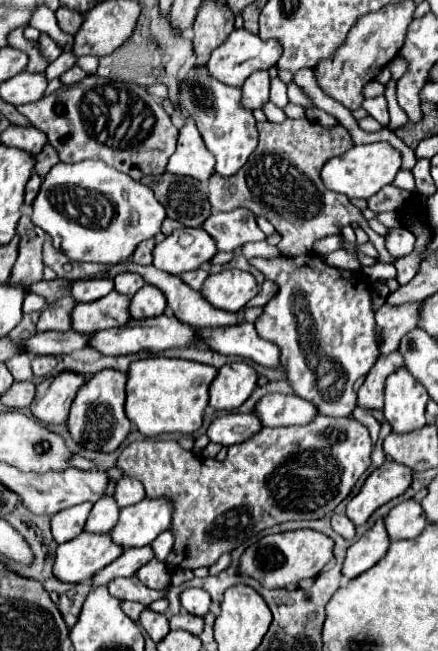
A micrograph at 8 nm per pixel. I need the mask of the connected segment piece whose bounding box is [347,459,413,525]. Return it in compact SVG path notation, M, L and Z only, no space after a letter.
M389 459L389 469L377 467L367 477L361 491L347 503L347 517L355 525L363 525L377 507L405 493L405 489L411 485L411 475L413 471L409 467Z

